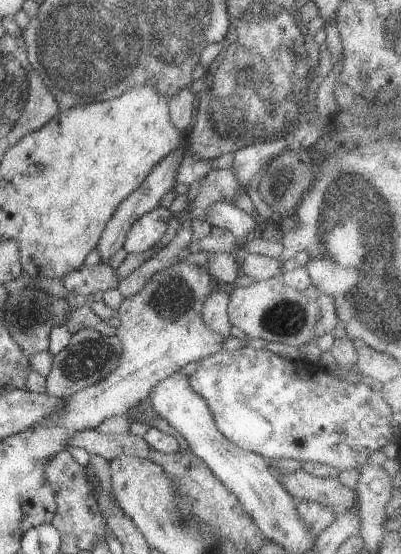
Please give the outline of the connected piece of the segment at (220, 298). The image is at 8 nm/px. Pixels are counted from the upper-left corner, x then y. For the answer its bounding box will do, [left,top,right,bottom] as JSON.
[202,288,232,338]

